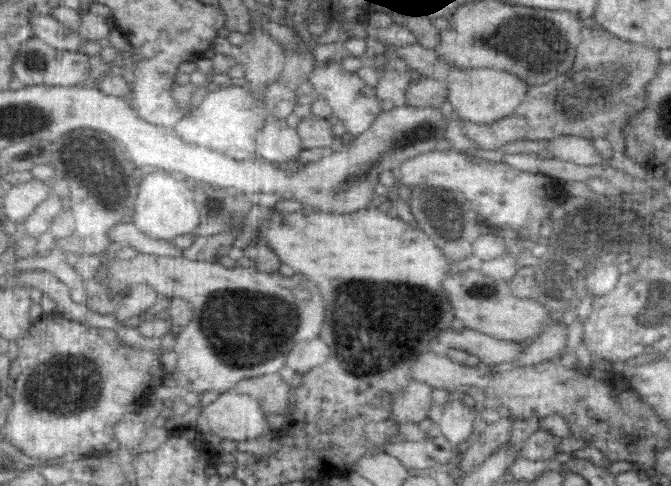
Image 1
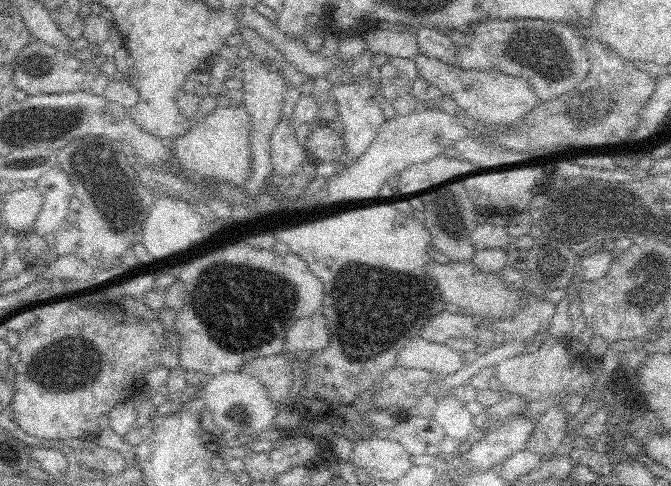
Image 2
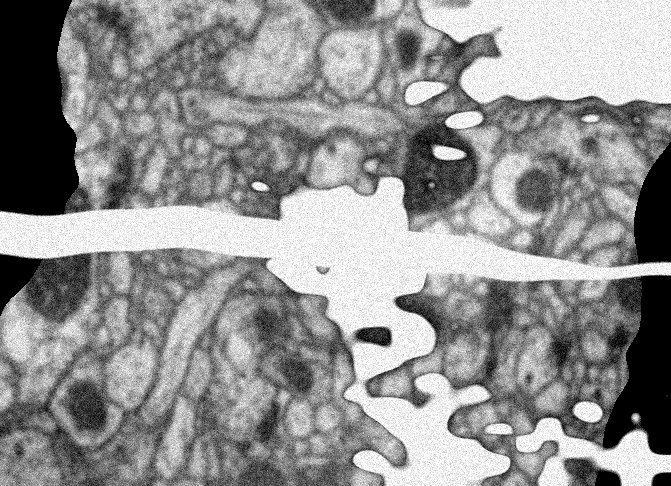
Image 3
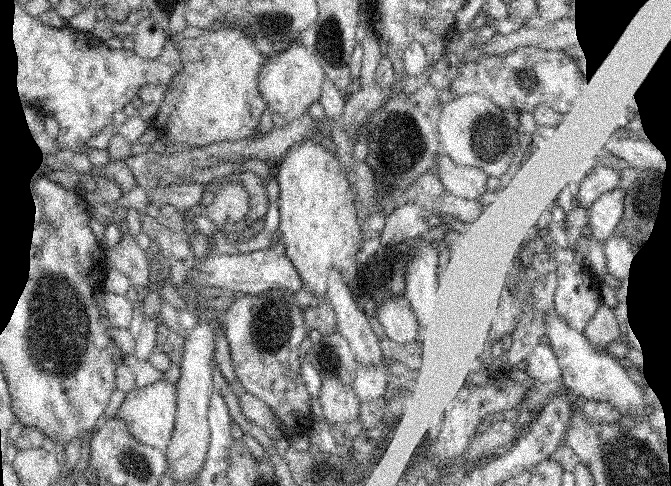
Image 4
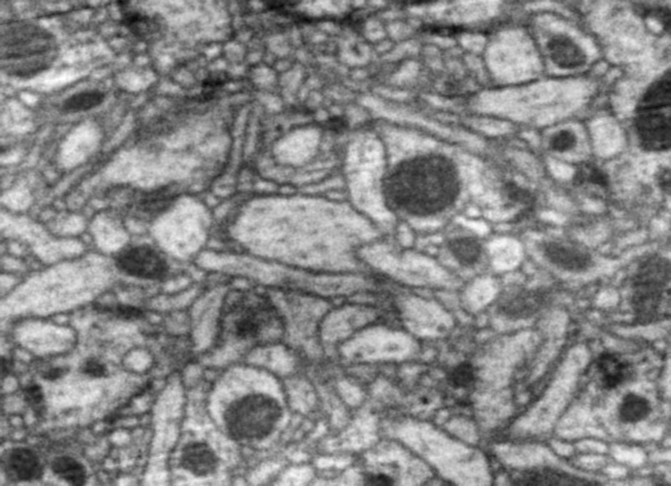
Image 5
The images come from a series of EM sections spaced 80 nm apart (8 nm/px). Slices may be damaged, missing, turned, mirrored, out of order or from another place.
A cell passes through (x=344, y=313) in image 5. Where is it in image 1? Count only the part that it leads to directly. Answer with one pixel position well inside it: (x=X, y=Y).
(x=302, y=358)

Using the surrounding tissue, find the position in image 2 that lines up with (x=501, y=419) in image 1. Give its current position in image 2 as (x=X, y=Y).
(x=498, y=410)

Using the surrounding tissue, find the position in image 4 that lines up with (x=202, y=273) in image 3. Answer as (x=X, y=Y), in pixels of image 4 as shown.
(x=204, y=292)

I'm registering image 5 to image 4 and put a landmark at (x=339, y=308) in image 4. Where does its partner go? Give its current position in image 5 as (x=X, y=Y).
(x=414, y=263)

